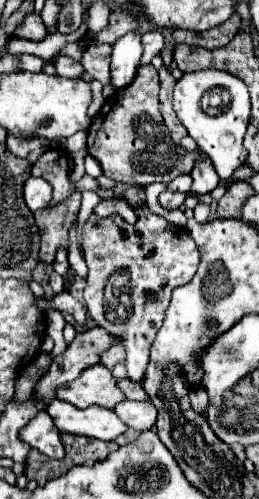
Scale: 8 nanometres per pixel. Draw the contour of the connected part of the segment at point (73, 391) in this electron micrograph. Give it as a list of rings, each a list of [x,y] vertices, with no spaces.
[[[103,364],[85,368],[85,372],[77,376],[77,380],[57,388],[55,396],[77,408],[87,408],[93,404],[103,408],[113,408],[117,402],[125,400],[123,392],[115,384],[115,378]]]

